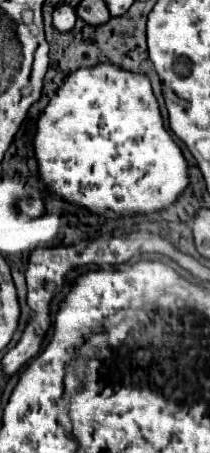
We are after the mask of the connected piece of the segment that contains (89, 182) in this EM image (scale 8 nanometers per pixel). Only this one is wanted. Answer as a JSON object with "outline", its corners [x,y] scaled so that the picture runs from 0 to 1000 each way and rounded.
{"outline":[[[452,141],[310,168],[300,185],[176,260],[157,331],[186,397],[224,411],[224,419],[300,446],[414,459],[452,477],[586,481],[767,468],[833,450],[900,411],[900,362],[862,327],[805,291],[786,291],[710,172],[690,163],[586,155],[548,141]]]}

